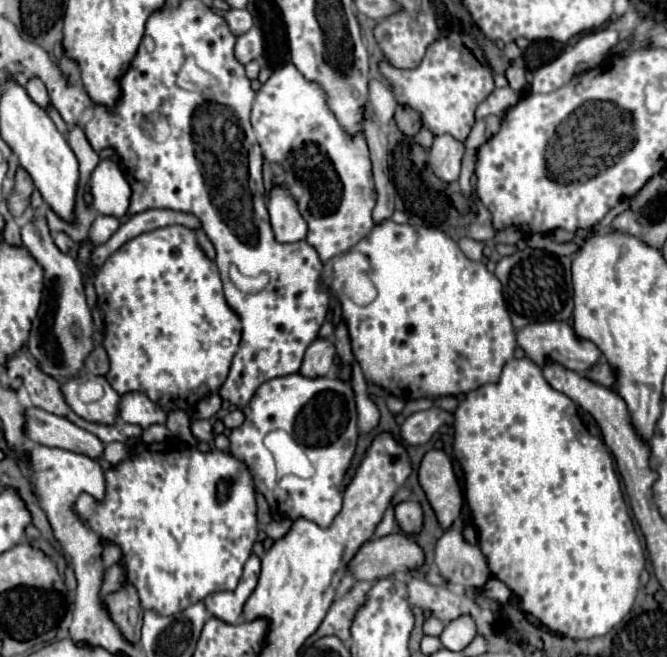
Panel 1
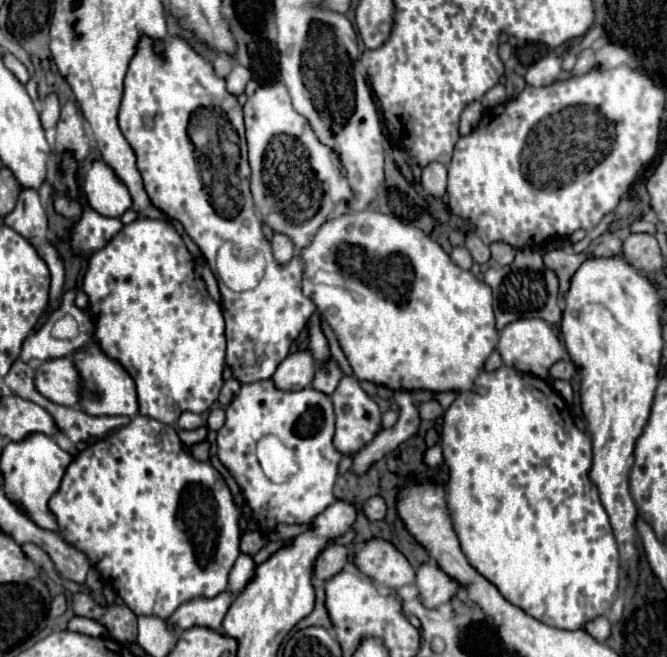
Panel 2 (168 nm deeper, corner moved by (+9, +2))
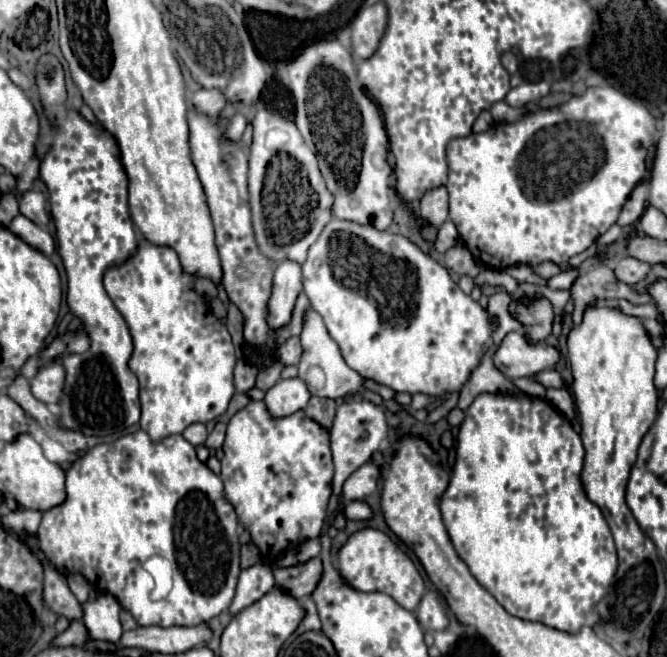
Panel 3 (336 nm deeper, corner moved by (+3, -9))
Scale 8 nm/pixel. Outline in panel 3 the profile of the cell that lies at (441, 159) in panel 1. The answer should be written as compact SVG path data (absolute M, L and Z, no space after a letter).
M445 186L429 190L421 198L421 218L431 222L433 226L441 226L449 216L449 192Z

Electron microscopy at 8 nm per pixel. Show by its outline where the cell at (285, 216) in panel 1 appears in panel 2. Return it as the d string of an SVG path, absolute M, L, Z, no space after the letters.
M273 235L271 247L273 247L273 257L275 257L275 261L279 265L285 265L285 263L289 263L295 257L295 245L289 241L289 237Z

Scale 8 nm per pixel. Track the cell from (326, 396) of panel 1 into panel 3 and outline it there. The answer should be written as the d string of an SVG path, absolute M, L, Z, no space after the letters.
M253 400L229 420L223 454L225 498L233 504L241 526L251 532L265 564L303 540L319 538L335 474L327 428L315 424L303 410L275 418L263 400Z

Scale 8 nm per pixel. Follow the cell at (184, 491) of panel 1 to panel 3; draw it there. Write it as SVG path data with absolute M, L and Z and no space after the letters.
M137 430L135 434L127 434L121 436L119 440L111 442L111 444L97 444L95 448L91 448L85 456L81 456L79 460L75 460L71 464L71 468L67 470L67 500L45 512L37 538L41 544L41 550L45 552L45 556L51 560L51 564L59 570L59 572L79 572L83 574L95 588L99 588L101 592L109 592L113 594L119 604L129 610L133 614L133 618L137 620L139 626L191 626L191 624L201 624L201 622L209 622L211 618L219 616L221 612L225 612L233 600L235 594L235 584L237 584L237 576L241 572L239 568L239 536L237 536L237 514L231 508L231 502L223 496L223 482L219 480L219 476L215 476L203 462L199 462L197 454L195 454L195 446L191 446L185 438L181 438L181 434L175 436L167 436L159 442L153 442L147 432Z

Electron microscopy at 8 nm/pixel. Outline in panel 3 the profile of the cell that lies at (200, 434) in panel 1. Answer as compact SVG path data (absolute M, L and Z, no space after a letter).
M191 424L185 432L183 432L183 438L193 444L193 446L199 446L199 444L205 444L207 440L207 428L205 424Z

